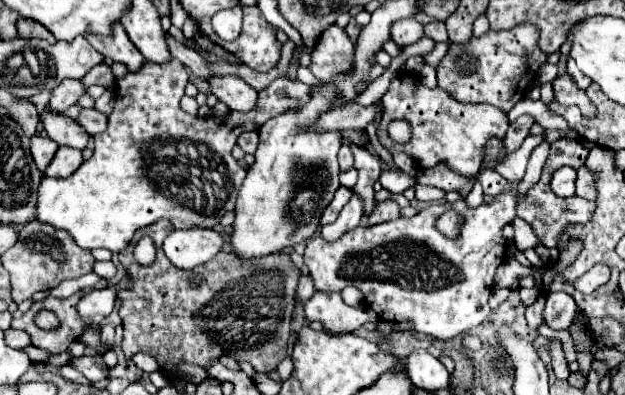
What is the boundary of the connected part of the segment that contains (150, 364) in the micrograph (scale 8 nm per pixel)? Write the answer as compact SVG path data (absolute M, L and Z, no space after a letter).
M137 353L132 357L133 362L141 371L145 371L145 373L153 373L153 371L161 371L161 365L157 363L157 359L155 357L151 357L151 355L147 353Z

